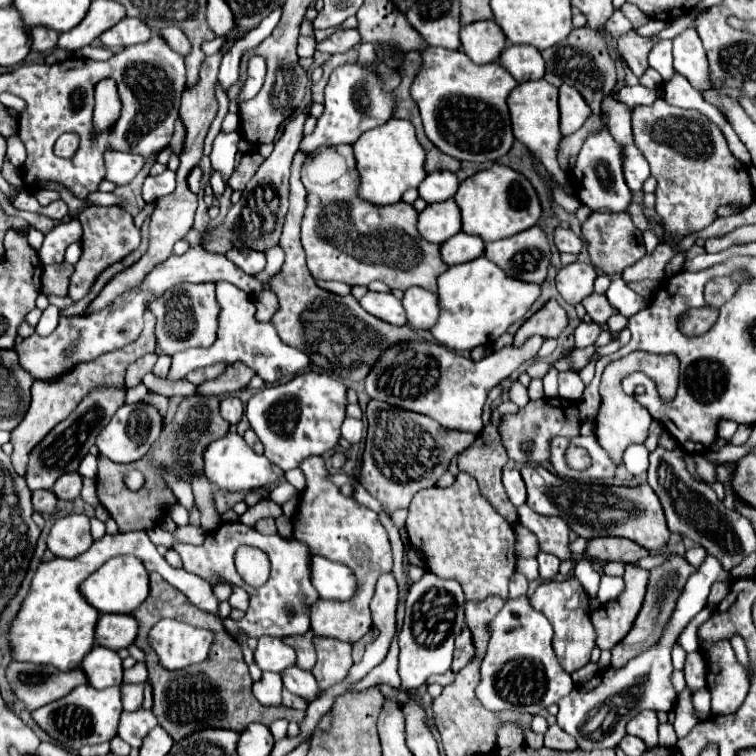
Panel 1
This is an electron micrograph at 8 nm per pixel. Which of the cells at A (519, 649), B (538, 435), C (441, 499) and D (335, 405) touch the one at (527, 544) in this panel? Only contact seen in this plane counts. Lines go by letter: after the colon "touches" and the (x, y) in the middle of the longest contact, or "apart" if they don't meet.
A: apart
B: apart
C: touches (514, 542)
D: apart

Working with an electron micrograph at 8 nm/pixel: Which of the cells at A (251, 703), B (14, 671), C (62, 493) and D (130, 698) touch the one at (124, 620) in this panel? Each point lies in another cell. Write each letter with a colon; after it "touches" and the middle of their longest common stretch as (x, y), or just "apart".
A: touches (137, 625)
B: apart
C: apart
D: apart

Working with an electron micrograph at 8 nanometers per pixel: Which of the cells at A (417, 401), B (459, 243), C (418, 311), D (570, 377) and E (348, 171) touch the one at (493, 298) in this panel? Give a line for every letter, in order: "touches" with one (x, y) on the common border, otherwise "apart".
A: touches (445, 346)
B: touches (466, 261)
C: touches (438, 313)
D: apart
E: touches (437, 278)

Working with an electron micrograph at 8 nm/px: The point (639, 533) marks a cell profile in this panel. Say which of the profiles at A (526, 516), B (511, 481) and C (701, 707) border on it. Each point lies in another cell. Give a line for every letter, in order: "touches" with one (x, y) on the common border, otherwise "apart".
A: touches (548, 515)
B: touches (524, 483)
C: apart

